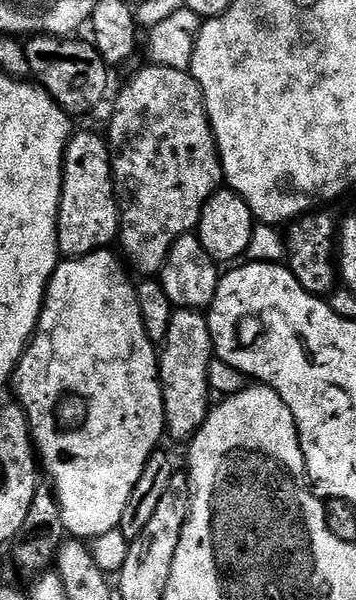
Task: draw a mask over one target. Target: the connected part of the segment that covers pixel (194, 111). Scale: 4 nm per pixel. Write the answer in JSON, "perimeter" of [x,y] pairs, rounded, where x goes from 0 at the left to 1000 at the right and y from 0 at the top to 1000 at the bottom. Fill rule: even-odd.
{"perimeter":[[[430,105],[410,108],[340,145],[298,233],[320,257],[315,300],[337,350],[331,408],[348,413],[354,435],[360,427],[357,440],[374,450],[382,447],[396,463],[427,465],[455,452],[466,425],[494,400],[559,377],[573,340],[621,313],[629,282],[618,275],[618,253],[584,202],[573,160],[537,120]]]}

